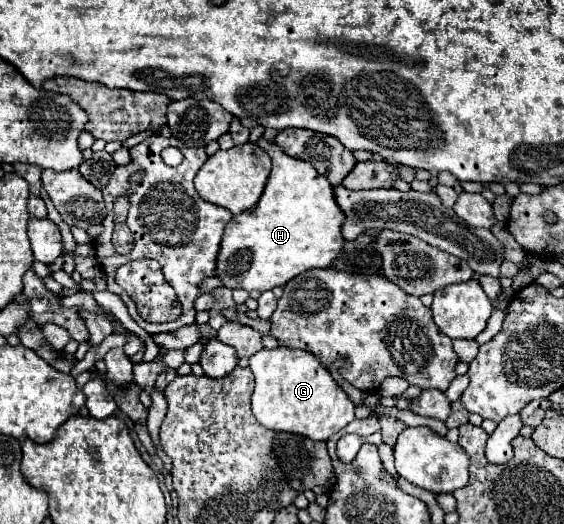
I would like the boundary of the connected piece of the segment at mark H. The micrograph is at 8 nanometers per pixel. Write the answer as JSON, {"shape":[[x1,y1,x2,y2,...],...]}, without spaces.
{"shape":[[262,139,258,145,262,145,262,149,272,159,270,177,256,207,240,215,234,215,226,225,214,275,228,289,246,289,262,293,274,287,284,287,290,279,304,273,306,269,328,269,344,245,344,237,340,233,344,213,334,203,334,191,328,179,322,177,314,167,310,167,310,163,286,155,274,141]]}

